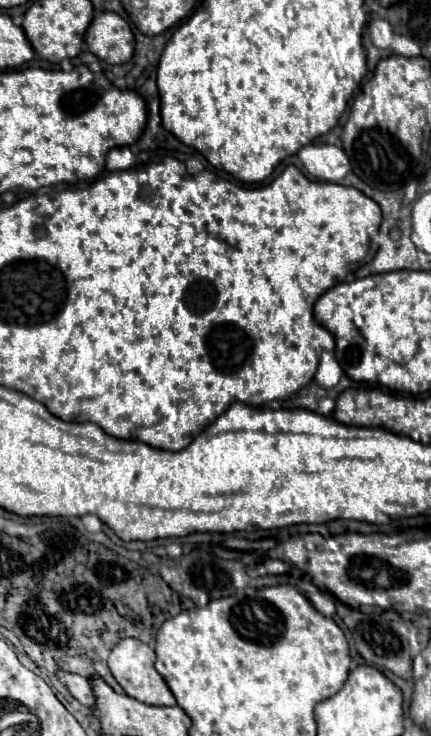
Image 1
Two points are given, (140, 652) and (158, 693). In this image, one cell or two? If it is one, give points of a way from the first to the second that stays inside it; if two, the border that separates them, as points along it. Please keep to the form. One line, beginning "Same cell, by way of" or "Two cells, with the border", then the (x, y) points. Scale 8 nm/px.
Same cell, by way of (158, 688)

